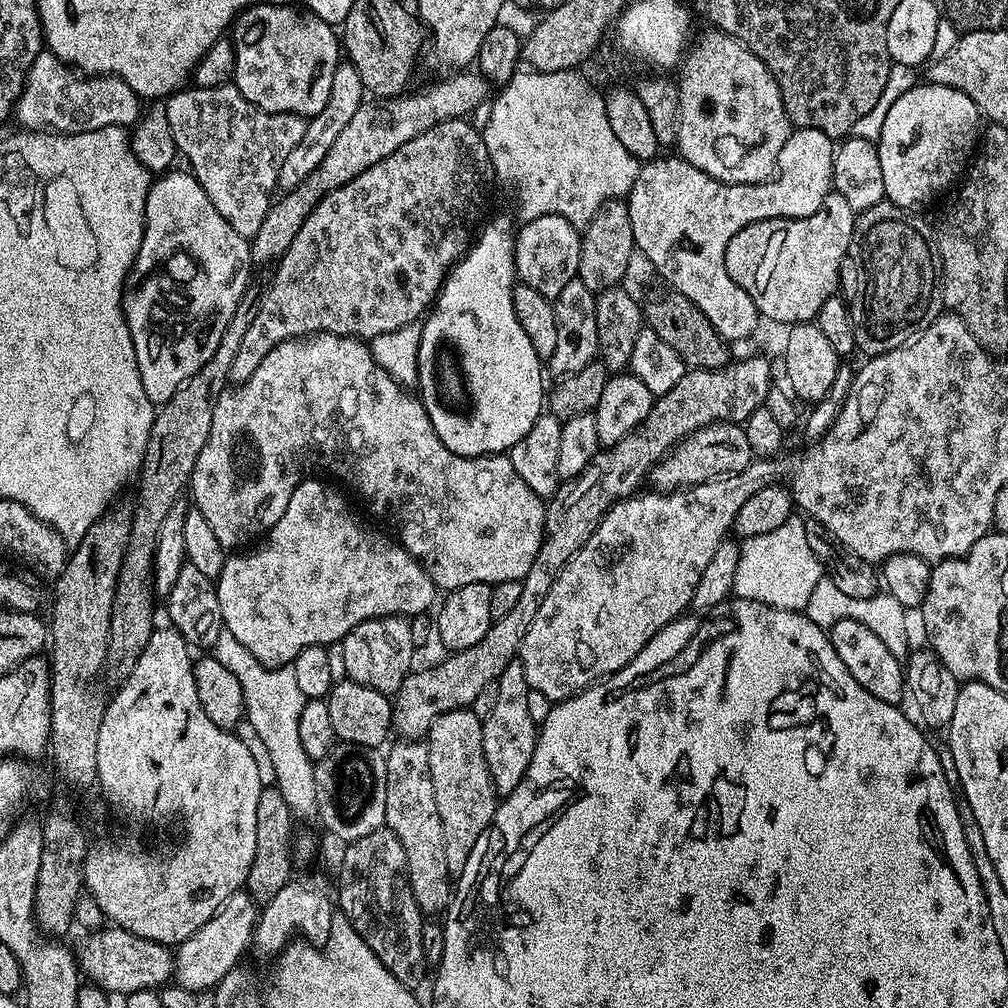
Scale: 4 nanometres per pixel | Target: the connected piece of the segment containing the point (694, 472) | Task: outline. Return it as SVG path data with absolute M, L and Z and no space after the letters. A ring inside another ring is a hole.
M711 424L678 441L652 468L650 484L652 480L651 487L656 490L687 490L695 484L746 470L746 466L752 463L753 459L752 447L750 442L746 442L746 434L741 425Z

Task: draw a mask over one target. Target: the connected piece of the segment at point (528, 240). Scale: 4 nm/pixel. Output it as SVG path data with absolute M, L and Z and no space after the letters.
M548 212L545 216L533 216L524 225L519 225L515 233L516 249L514 262L519 283L530 286L555 302L558 294L566 287L566 282L577 279L578 258L580 257L581 233L576 232L577 225L556 212Z

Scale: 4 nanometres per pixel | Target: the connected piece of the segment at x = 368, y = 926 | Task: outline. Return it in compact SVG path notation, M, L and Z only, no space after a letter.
M387 826L374 830L347 845L340 860L338 908L354 926L366 946L398 978L400 984L416 990L424 980L426 965L422 954L422 930L426 923L408 881L406 850Z

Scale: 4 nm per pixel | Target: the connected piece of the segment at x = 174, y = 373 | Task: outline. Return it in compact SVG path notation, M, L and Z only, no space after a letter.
M191 171L172 172L161 175L160 180L151 185L148 189L148 197L146 198L146 206L144 207L144 237L142 238L142 246L136 255L136 261L132 267L132 273L128 275L126 281L127 295L124 297L124 321L128 324L130 330L130 338L134 342L134 354L138 358L138 374L142 374L142 387L146 389L146 398L150 398L153 406L163 406L168 400L178 393L188 379L193 378L206 362L210 361L214 352L218 349L218 344L222 341L222 334L226 332L226 328L230 324L230 320L234 316L239 300L250 287L248 279L252 276L254 265L252 263L252 250L249 241L242 238L242 234L238 234L234 230L234 226L230 226L230 222L226 222L226 218L222 218L222 214L218 214L218 210L214 210L214 202L210 202L210 198L206 194L206 190L202 190L202 186Z

